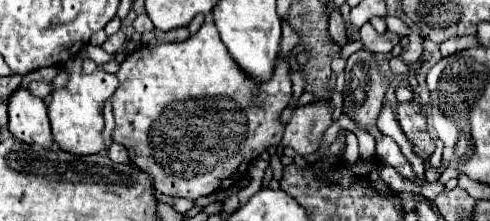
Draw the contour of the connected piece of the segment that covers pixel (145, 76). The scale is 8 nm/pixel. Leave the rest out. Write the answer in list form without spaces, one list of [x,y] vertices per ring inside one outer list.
[[[205,21],[201,29],[181,43],[163,43],[155,47],[141,47],[125,57],[117,73],[119,89],[113,93],[113,143],[123,145],[131,161],[153,175],[155,189],[171,197],[199,199],[203,195],[227,189],[241,183],[247,177],[247,167],[271,145],[279,145],[285,125],[281,123],[281,111],[289,105],[291,89],[291,65],[289,55],[279,57],[269,81],[257,83],[249,79],[241,67],[233,61],[227,47],[219,39],[219,31],[213,21]]]

